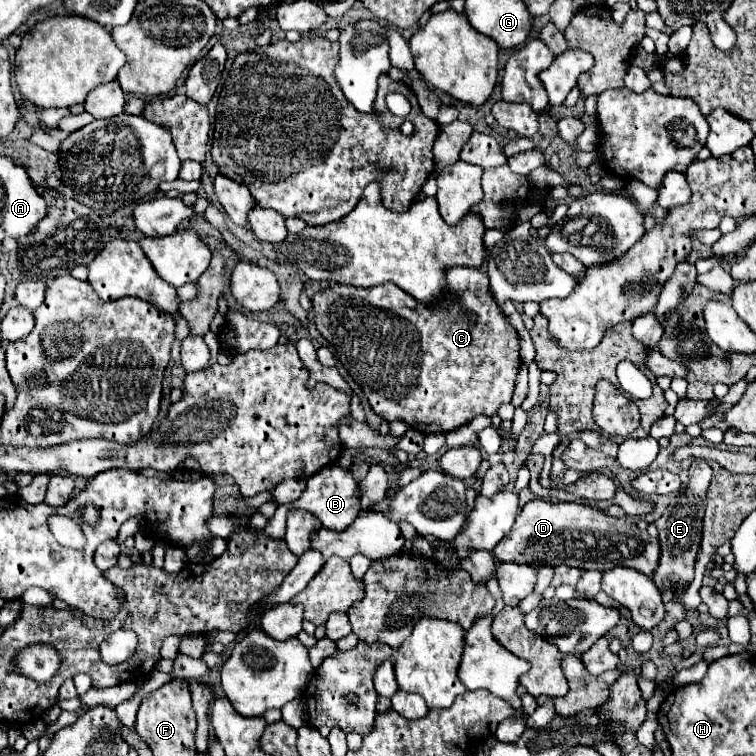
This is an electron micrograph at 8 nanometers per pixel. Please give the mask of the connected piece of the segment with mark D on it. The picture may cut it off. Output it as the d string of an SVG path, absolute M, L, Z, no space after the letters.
M533 499L525 503L517 515L513 531L501 539L491 551L501 563L517 563L539 567L573 565L579 569L609 571L615 567L631 567L645 575L653 575L659 563L659 541L641 531L627 519L607 517L603 511L583 503L559 503Z

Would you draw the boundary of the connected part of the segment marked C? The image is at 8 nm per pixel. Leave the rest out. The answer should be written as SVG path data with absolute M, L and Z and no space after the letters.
M455 265L445 271L445 291L435 305L421 303L405 295L393 283L361 289L333 283L313 297L317 331L329 341L335 357L359 383L371 409L385 421L401 419L415 431L447 433L477 415L495 415L503 403L511 403L515 375L521 367L519 335L509 319L495 305L485 271Z

